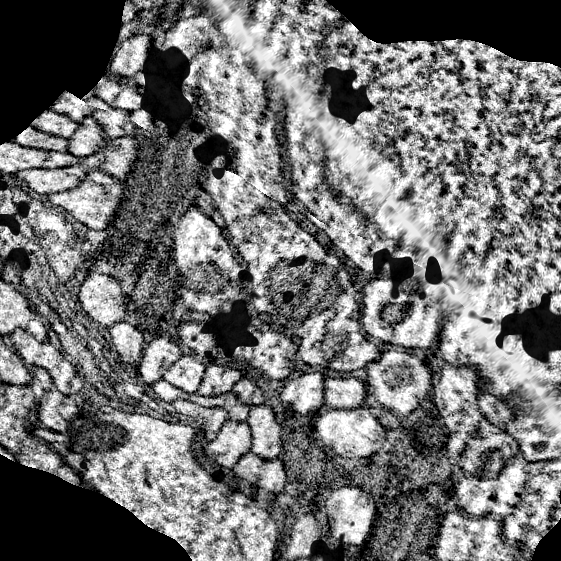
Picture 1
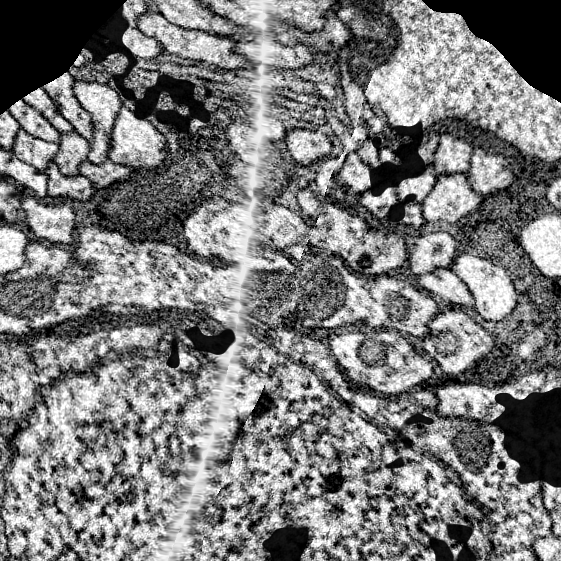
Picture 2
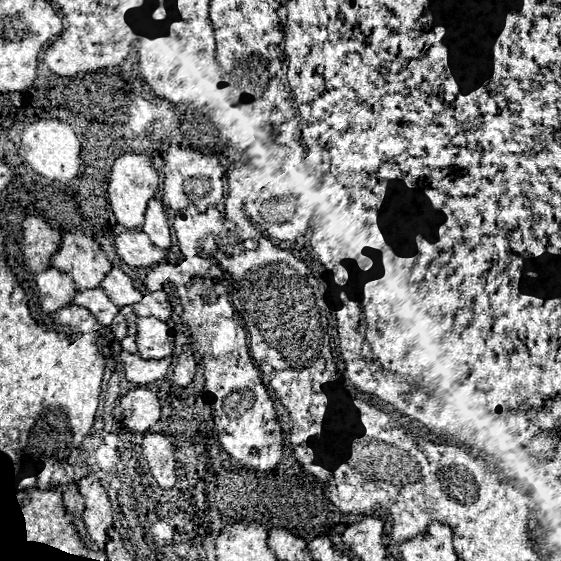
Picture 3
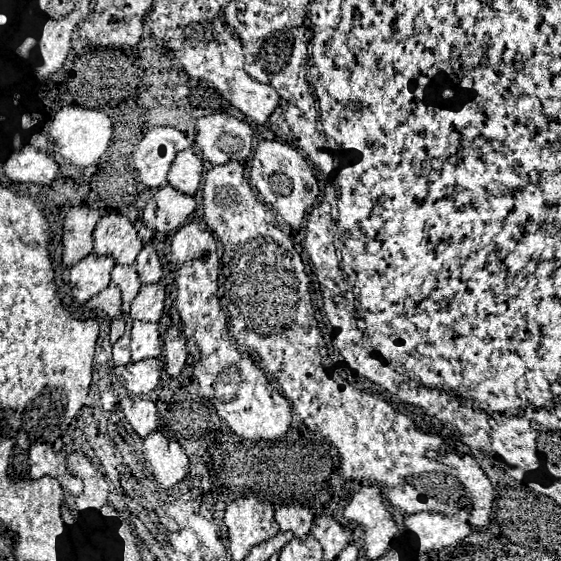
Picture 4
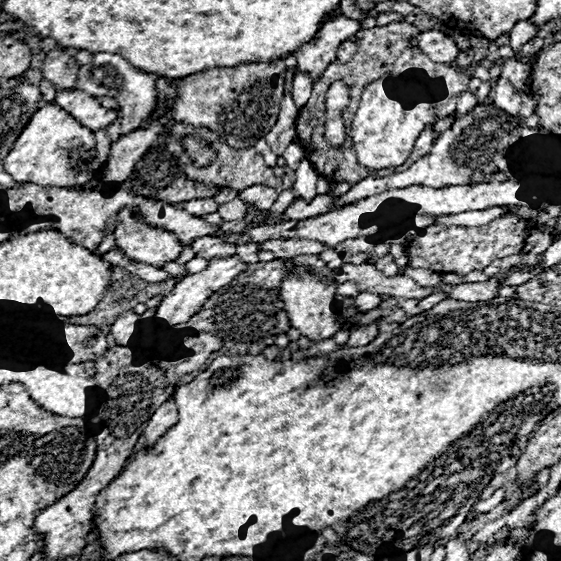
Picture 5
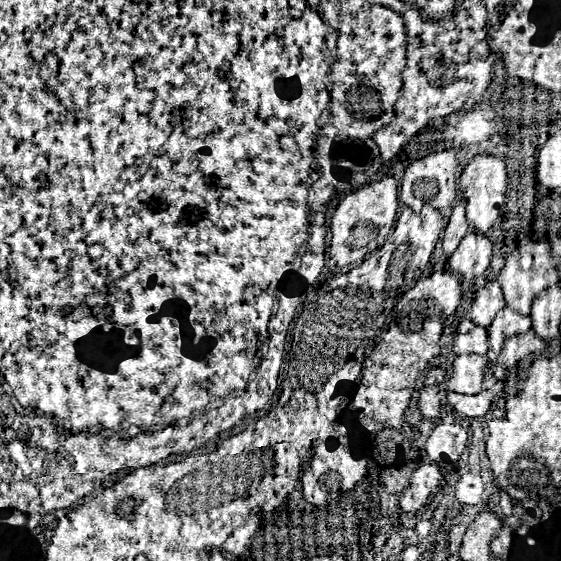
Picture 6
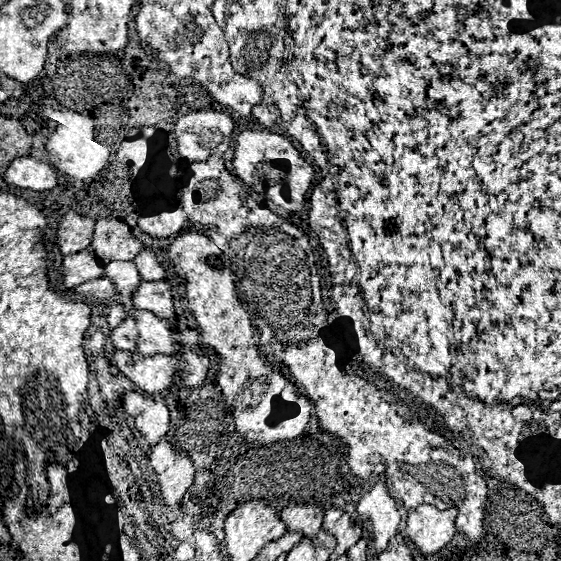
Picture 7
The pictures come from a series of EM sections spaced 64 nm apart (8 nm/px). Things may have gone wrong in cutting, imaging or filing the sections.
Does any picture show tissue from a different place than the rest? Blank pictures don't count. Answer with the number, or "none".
5

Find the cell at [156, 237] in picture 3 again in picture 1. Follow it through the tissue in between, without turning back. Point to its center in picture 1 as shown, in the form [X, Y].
[343, 392]

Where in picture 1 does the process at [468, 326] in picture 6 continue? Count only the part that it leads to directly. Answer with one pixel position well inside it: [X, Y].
[218, 379]

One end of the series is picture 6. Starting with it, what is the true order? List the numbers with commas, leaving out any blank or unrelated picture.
6, 3, 2, 7, 4, 1

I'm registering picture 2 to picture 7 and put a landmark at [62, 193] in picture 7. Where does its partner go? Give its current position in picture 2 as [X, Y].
[530, 200]

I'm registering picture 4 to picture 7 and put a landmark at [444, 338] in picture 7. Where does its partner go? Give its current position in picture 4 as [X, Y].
[442, 351]

